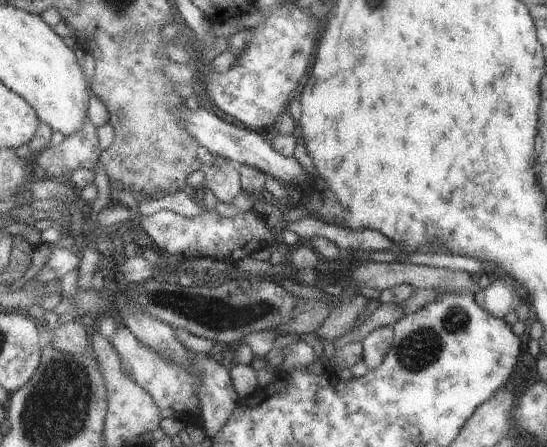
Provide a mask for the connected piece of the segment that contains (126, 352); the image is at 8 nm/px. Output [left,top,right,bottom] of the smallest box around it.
[107,325,201,417]

